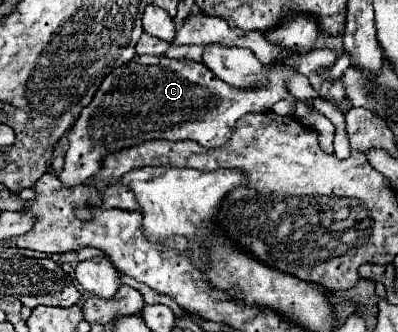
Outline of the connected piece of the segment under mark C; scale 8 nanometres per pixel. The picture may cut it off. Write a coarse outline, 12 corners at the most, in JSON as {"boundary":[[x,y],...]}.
{"boundary":[[151,54],[105,76],[69,130],[61,184],[157,140],[225,146],[241,116],[289,98],[267,64],[239,90]]}

